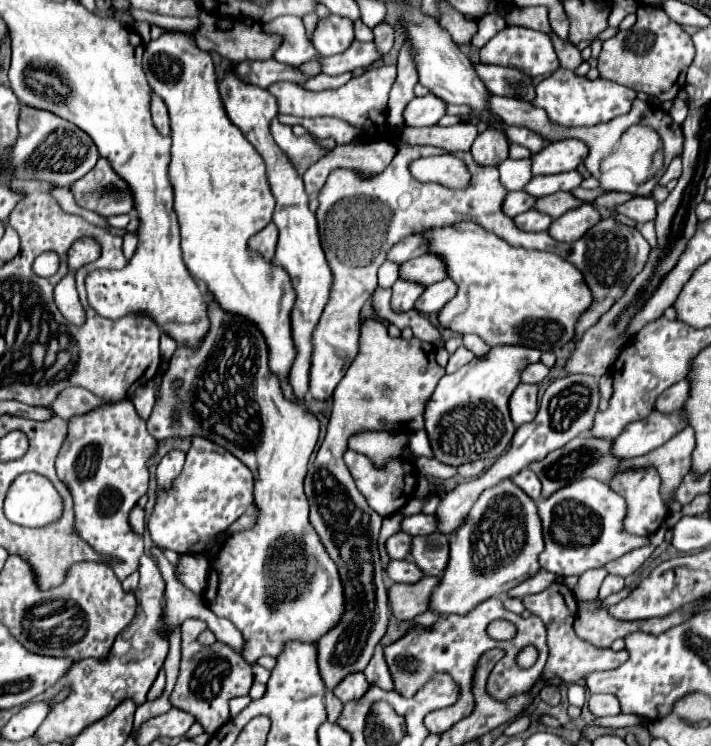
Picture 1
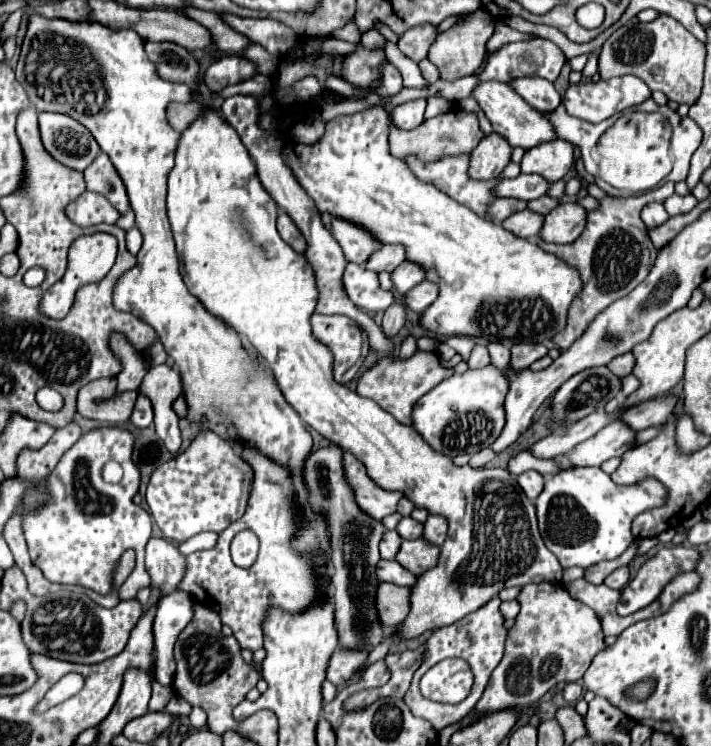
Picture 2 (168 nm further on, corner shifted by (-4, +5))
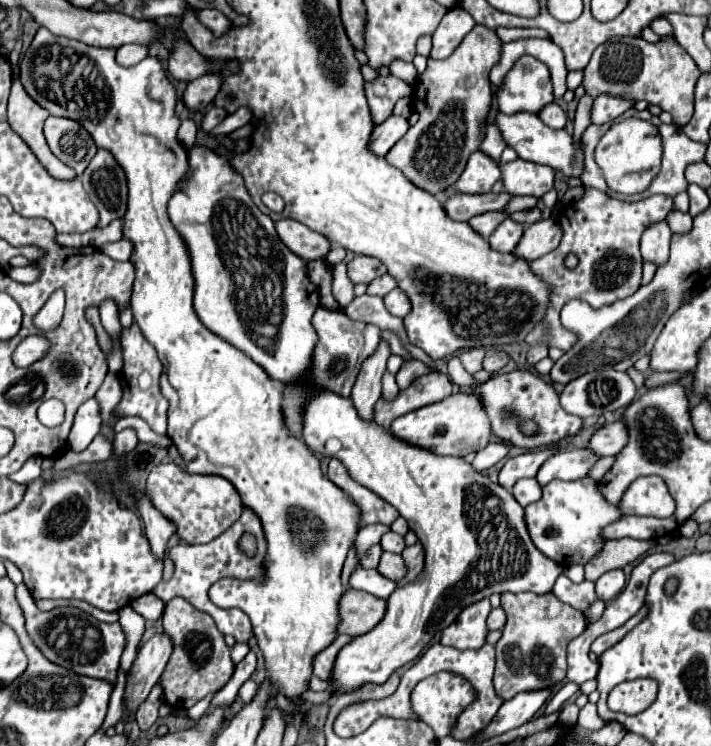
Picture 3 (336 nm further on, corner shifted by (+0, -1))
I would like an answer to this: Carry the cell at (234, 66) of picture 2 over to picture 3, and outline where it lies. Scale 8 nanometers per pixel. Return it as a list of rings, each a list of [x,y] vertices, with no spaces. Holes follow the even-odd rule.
[[[202,75],[188,83],[182,101],[192,111],[204,111],[210,107],[210,103],[216,97],[216,91],[220,89],[222,77],[220,75]]]

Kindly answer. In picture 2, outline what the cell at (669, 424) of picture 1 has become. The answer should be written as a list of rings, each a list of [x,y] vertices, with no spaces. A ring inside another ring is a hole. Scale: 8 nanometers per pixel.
[[[614,421],[606,425],[600,433],[580,443],[574,451],[560,457],[560,465],[564,469],[570,467],[592,467],[602,465],[606,459],[622,457],[628,449],[634,447],[636,433],[624,425],[624,421]]]

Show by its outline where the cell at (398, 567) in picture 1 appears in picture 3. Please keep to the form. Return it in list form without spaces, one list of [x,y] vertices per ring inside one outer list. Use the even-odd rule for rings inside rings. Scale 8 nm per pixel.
[[[358,567],[352,573],[350,587],[358,589],[358,591],[366,591],[366,593],[370,593],[374,597],[380,597],[380,599],[388,599],[390,593],[396,589],[396,583],[388,581],[386,577],[382,577],[376,569],[362,569],[362,567]]]

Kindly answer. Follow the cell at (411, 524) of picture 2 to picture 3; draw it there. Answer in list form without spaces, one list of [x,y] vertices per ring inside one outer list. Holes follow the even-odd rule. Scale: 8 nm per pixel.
[[[388,531],[382,539],[380,539],[380,547],[384,551],[390,551],[390,553],[402,553],[404,551],[404,537]]]

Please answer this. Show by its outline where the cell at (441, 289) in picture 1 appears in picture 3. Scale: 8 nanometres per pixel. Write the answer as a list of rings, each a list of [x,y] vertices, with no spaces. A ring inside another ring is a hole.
[[[392,289],[388,295],[384,295],[384,305],[396,317],[406,317],[410,313],[410,301],[400,289]]]

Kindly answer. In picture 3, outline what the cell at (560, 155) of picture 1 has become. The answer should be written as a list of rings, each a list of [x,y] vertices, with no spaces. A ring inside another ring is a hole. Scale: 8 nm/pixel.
[[[516,159],[512,163],[500,165],[504,191],[512,197],[516,195],[532,195],[542,197],[546,191],[554,187],[554,173],[550,167],[528,163],[524,159]]]

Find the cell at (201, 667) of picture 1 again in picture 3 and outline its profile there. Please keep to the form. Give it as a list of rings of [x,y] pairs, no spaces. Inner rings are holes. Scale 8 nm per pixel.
[[[170,599],[164,607],[164,631],[172,637],[174,653],[160,677],[164,701],[176,709],[190,709],[208,693],[222,689],[234,673],[230,647],[208,613],[198,611],[186,599]]]

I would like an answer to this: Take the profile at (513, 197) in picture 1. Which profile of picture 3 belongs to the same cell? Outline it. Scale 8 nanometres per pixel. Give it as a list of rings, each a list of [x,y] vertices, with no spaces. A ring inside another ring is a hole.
[[[492,211],[492,213],[482,213],[482,215],[476,215],[468,221],[468,225],[480,233],[484,239],[488,239],[492,235],[492,231],[500,225],[500,221],[504,219],[506,215],[502,211]]]

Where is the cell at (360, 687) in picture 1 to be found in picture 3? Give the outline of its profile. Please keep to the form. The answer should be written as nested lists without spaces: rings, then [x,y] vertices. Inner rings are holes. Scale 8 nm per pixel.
[[[338,635],[338,639],[334,639],[324,651],[320,651],[320,655],[316,655],[316,659],[312,661],[312,671],[316,677],[330,679],[334,659],[336,659],[338,651],[344,647],[344,643],[348,643],[348,641],[350,641],[350,635]]]

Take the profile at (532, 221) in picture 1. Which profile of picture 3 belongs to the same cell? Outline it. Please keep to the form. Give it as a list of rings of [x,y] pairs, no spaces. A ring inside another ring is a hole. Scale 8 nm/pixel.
[[[506,217],[498,227],[496,231],[488,237],[488,245],[494,247],[496,251],[500,253],[512,253],[514,247],[518,245],[520,237],[524,233],[524,225],[512,221],[510,217]]]

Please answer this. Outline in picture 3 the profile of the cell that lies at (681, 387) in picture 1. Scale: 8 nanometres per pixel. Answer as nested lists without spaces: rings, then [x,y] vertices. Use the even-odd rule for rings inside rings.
[[[614,421],[614,423],[600,427],[588,441],[586,449],[590,449],[598,459],[610,457],[610,455],[616,455],[622,451],[622,447],[626,445],[626,439],[628,439],[626,425],[620,421]]]

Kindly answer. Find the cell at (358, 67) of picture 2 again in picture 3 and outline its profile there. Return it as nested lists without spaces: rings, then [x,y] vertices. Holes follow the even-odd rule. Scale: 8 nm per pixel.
[[[394,75],[378,77],[376,81],[366,83],[364,89],[366,89],[366,99],[368,99],[374,125],[384,123],[392,115],[396,101],[412,93],[412,87]]]

